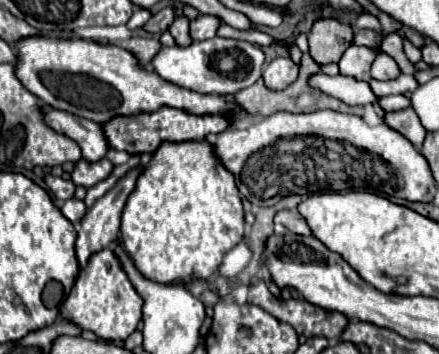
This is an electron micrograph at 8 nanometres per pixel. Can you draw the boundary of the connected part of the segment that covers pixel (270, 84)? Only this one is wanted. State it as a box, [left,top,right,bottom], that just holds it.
[263,58,299,90]

